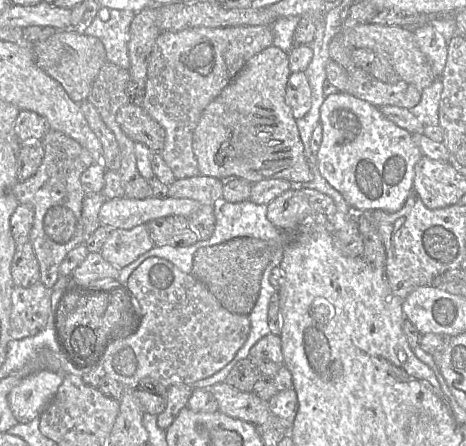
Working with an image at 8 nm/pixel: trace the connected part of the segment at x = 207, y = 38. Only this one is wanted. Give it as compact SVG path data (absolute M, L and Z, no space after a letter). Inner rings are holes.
M270 25L202 26L160 33L149 57L142 107L165 131L160 155L176 180L200 174L193 139L204 110L252 56L271 45Z

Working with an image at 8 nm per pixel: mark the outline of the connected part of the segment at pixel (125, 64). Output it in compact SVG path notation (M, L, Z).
M110 9L109 18L106 21L96 15L80 30L102 42L107 61L121 68L129 69L128 41L130 26L135 14L130 10Z

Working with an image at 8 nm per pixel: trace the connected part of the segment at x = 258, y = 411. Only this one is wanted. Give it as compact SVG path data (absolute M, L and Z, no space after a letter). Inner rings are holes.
M219 383L209 388L218 403L218 411L255 426L267 421L272 412L267 401L253 392L242 392L227 383Z

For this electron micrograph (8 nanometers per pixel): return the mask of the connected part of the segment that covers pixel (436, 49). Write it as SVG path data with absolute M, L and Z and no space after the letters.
M420 24L411 31L420 50L427 57L434 74L441 78L448 53L448 44L444 36L431 24Z

